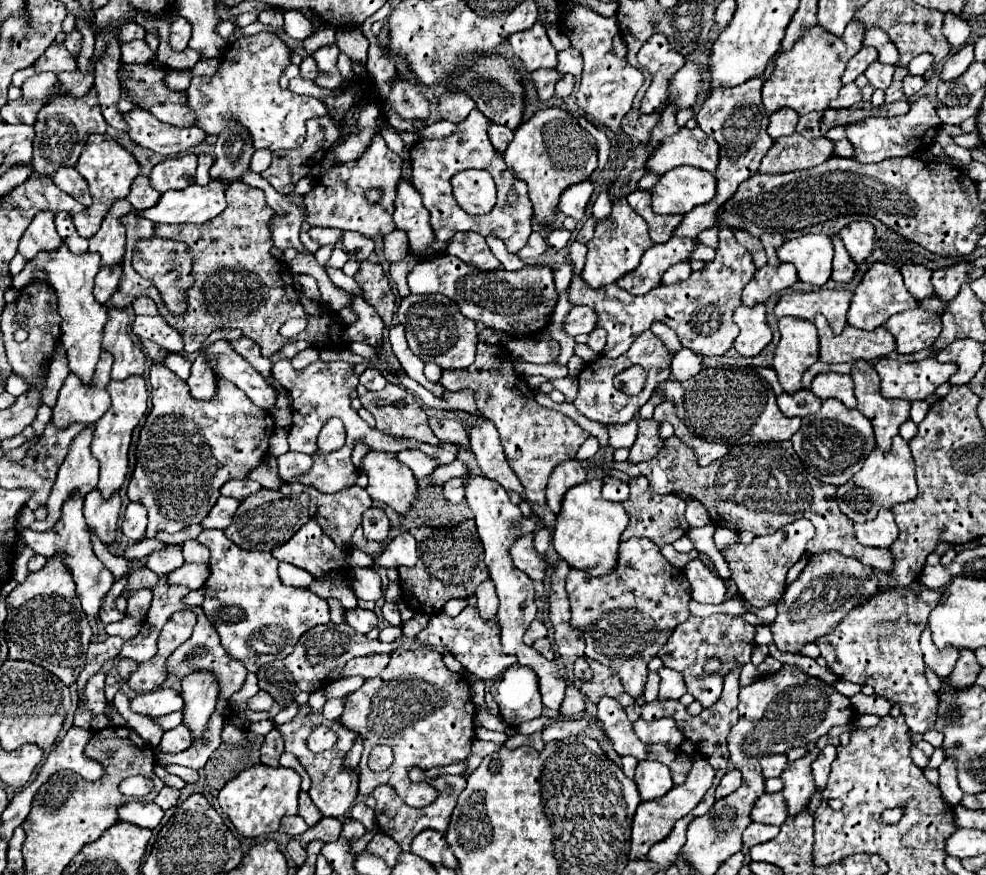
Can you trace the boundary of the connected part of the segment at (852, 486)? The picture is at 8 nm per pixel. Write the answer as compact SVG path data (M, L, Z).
M895 435L891 451L881 451L879 447L875 447L867 455L863 469L855 473L851 481L847 481L845 485L837 489L837 505L851 521L863 523L875 517L877 507L891 509L895 503L905 503L905 501L915 499L915 493L917 493L915 461L911 457L907 441L901 435Z

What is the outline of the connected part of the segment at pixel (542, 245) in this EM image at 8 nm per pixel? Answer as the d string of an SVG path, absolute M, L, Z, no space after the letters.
M533 231L531 237L529 237L529 241L527 241L527 245L517 255L521 259L535 259L535 257L543 255L545 251L547 251L547 241L537 231Z

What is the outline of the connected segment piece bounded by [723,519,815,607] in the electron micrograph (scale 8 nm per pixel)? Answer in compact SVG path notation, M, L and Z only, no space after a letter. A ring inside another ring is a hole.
M799 519L793 521L781 529L777 529L773 535L755 537L749 545L735 543L723 551L729 569L731 569L731 581L737 585L739 595L745 597L753 607L765 607L771 603L777 603L777 599L785 591L785 575L787 571L801 559L801 555L807 551L807 543L815 537L815 529L809 521Z

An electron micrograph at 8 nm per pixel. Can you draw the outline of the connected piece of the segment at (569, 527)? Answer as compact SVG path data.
M593 479L571 487L561 501L561 511L557 513L553 529L555 551L573 569L593 571L593 575L609 573L617 565L619 537L629 523L629 517L621 503L611 503L601 497L601 485L601 479Z

